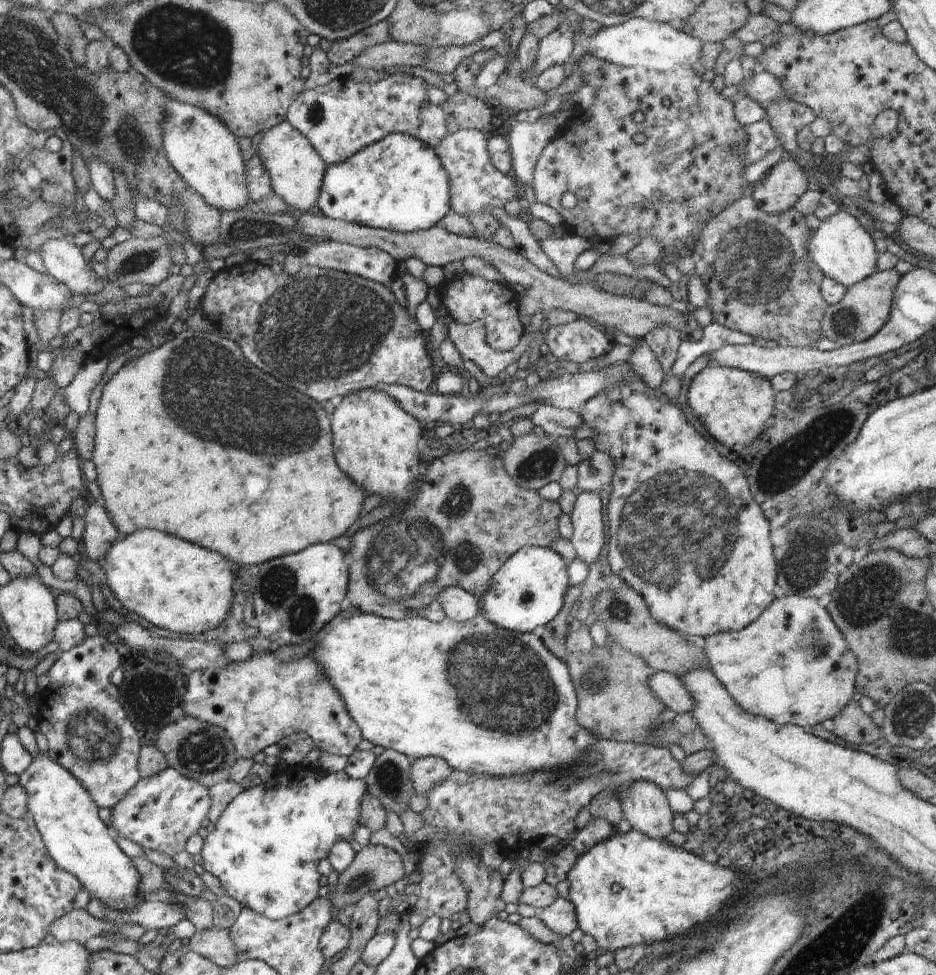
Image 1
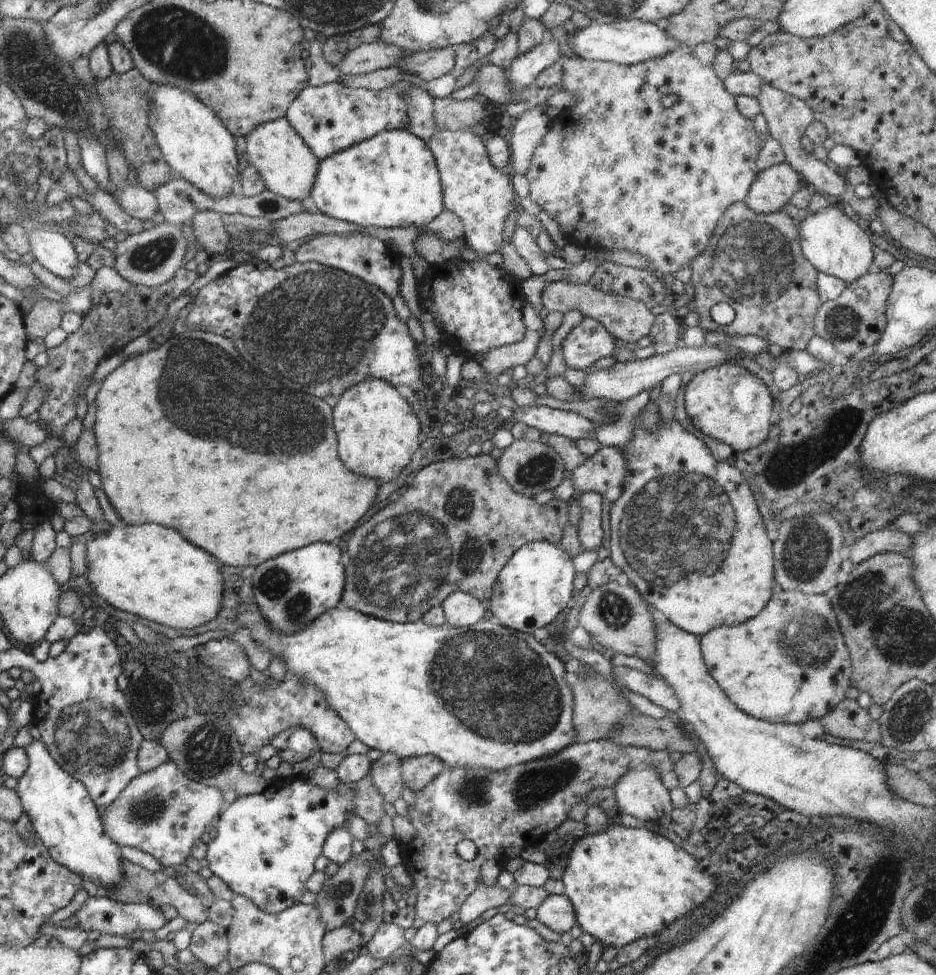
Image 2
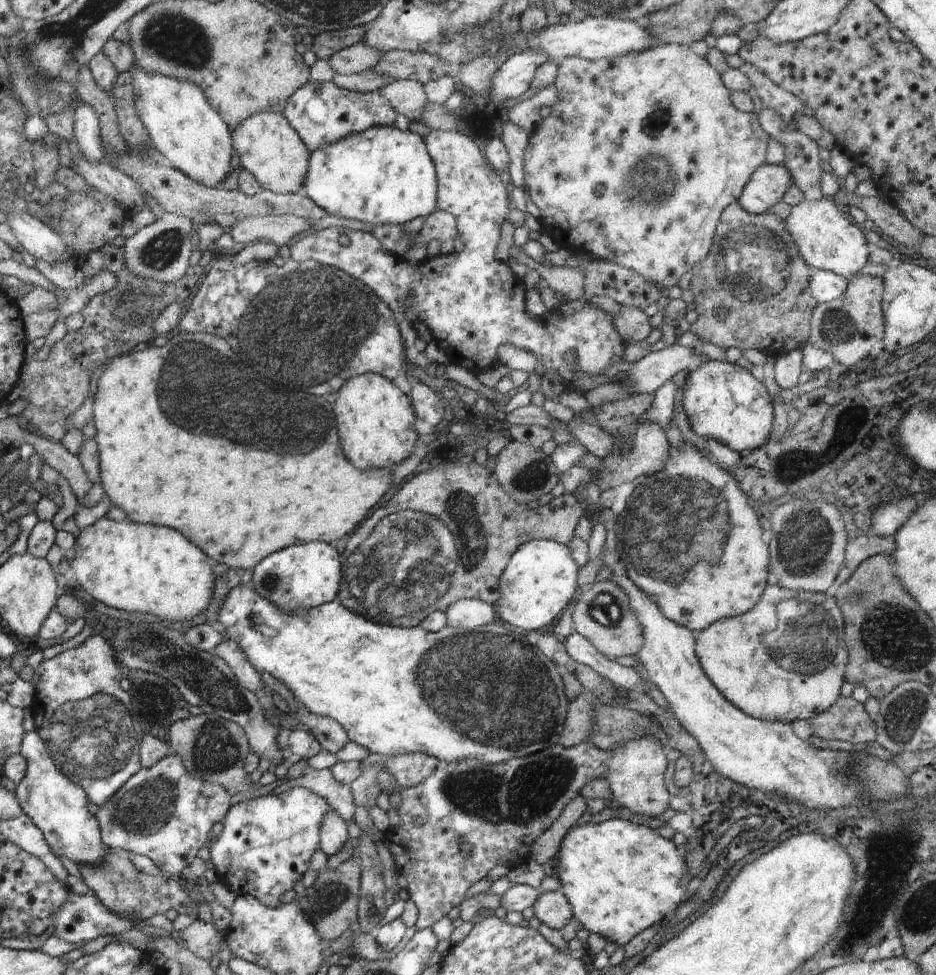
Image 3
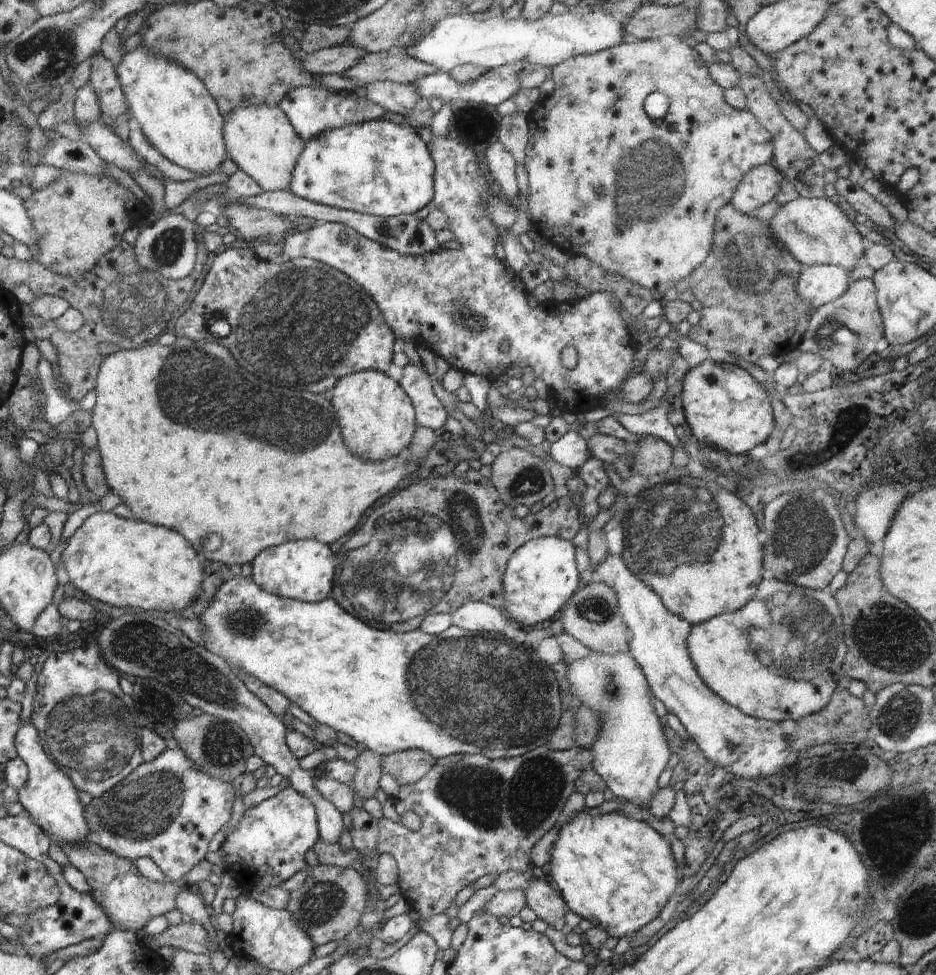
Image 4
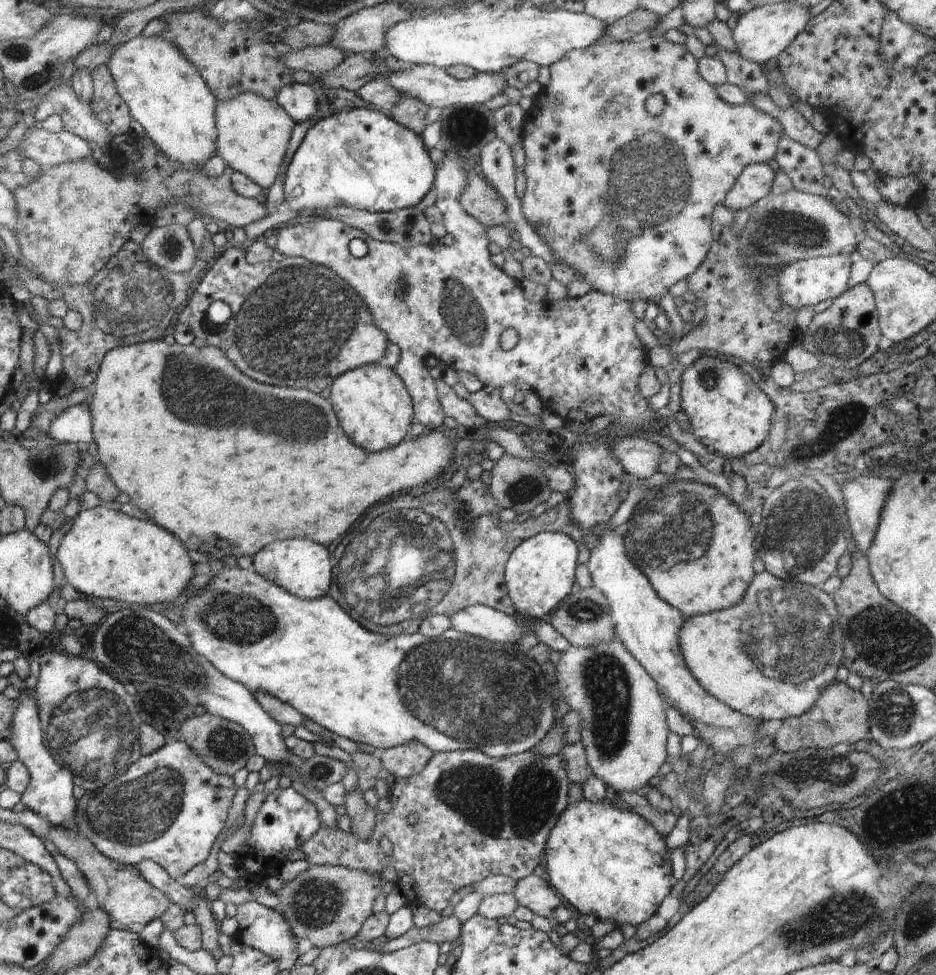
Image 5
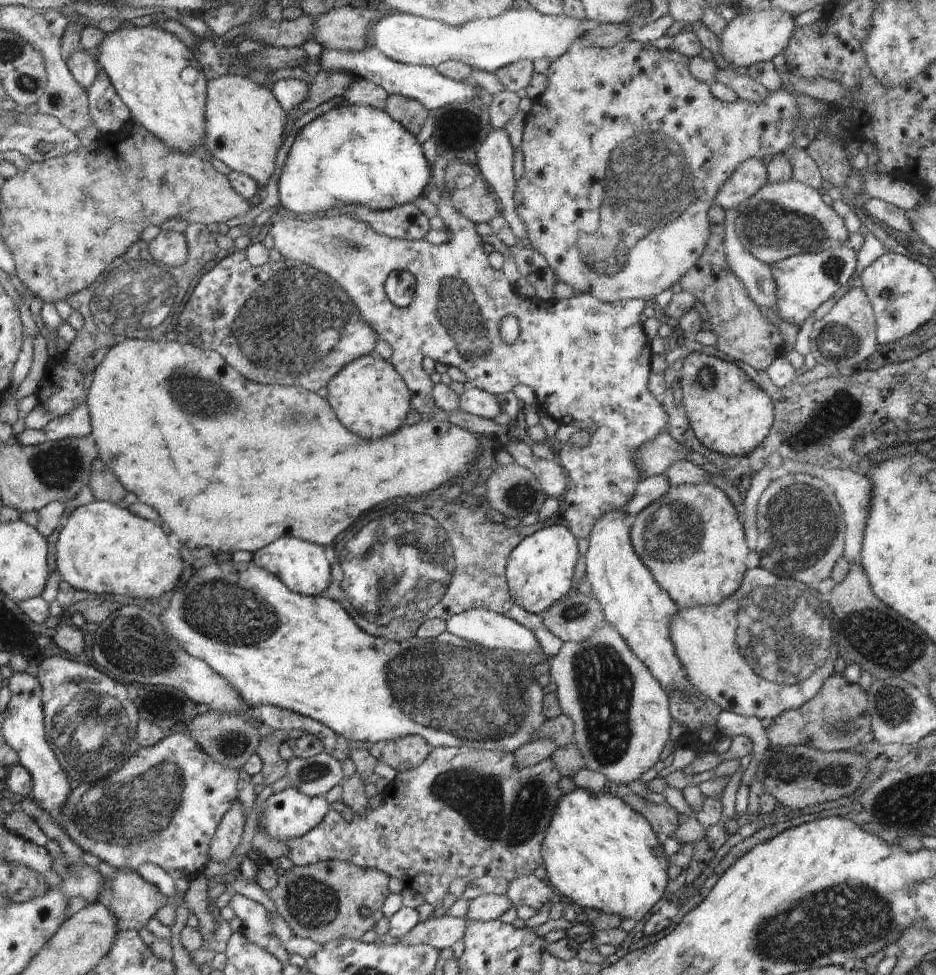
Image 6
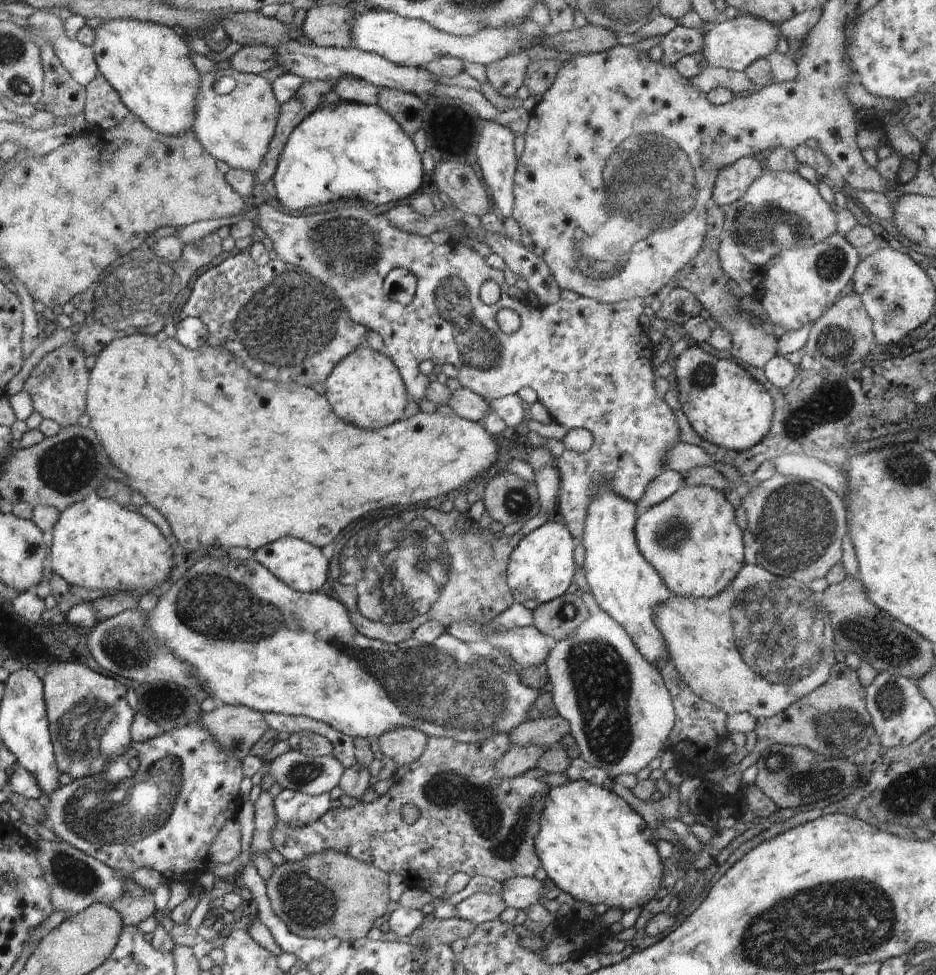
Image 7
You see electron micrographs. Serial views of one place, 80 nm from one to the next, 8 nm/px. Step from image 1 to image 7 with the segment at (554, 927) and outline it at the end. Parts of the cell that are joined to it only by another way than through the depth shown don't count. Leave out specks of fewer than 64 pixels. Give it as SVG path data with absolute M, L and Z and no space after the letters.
M517 876L503 882L500 894L508 907L522 910L536 904L546 896L543 882L536 877Z

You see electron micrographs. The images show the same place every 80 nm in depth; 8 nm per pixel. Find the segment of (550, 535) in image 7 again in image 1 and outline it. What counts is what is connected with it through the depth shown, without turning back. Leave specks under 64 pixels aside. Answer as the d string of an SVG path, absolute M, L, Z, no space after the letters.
M522 547L504 562L488 582L479 598L481 615L497 627L517 633L531 633L536 626L548 624L563 607L565 594L569 589L567 567L565 560L548 547Z

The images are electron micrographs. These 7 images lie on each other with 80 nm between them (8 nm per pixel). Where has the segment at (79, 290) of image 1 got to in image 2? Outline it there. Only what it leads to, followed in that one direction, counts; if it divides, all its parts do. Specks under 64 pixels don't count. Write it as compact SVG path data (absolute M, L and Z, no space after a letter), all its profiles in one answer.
M50 230L26 231L35 260L65 281L76 274L78 259L68 237Z

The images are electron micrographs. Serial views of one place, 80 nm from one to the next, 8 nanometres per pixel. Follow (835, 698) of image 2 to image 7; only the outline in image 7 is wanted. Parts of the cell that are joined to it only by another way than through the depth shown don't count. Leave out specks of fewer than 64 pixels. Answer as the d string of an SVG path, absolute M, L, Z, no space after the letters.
M756 564L741 566L727 588L711 599L670 595L654 610L672 664L692 692L727 715L748 713L755 719L782 712L828 680L835 663L832 625L809 584L779 577Z

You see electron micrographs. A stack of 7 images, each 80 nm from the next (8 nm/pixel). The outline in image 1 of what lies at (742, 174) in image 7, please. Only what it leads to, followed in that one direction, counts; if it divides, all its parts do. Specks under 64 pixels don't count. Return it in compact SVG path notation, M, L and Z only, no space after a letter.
M785 157L772 166L760 179L752 198L760 210L782 214L794 208L798 198L808 190L803 166L794 158Z

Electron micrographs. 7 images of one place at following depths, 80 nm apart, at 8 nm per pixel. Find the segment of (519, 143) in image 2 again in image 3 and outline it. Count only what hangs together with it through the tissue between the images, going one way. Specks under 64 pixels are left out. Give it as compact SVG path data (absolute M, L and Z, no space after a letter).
M554 85L542 89L536 98L530 98L520 102L512 109L508 109L508 116L512 124L515 124L518 128L525 130L530 138L535 127L543 119L539 113L539 109L542 106L548 106L546 98L558 98L557 90L554 90Z

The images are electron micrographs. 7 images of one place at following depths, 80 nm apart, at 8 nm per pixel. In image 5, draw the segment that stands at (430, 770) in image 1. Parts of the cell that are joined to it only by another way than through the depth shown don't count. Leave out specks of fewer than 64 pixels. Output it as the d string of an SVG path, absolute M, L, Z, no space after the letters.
M412 742L386 749L378 756L384 770L393 774L396 780L406 781L426 768L427 762L433 757L433 752L419 742Z

